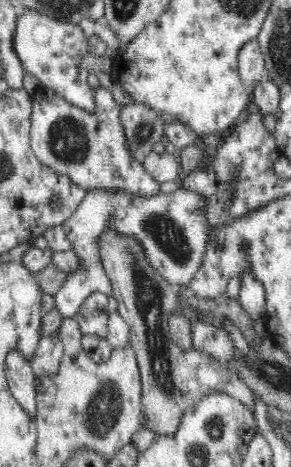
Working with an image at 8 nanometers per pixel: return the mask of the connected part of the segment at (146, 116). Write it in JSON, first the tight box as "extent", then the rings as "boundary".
{"extent":[120,101,167,164],"boundary":[[[130,101],[128,106],[120,108],[127,150],[133,159],[143,164],[144,157],[153,151],[154,144],[165,137],[167,125],[162,119],[164,113],[137,101]]]}

